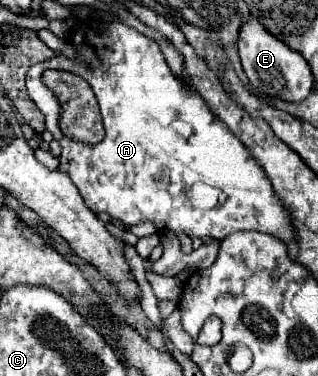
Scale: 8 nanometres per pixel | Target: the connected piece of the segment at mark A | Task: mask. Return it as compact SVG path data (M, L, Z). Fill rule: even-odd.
M113 21L103 31L89 25L81 27L81 31L75 31L71 37L71 45L77 59L57 55L55 59L37 63L27 71L27 93L45 113L45 127L63 147L59 171L71 177L93 213L109 213L111 217L129 225L151 221L159 233L169 229L175 235L191 233L195 237L225 239L235 231L263 231L283 239L285 243L293 241L289 215L275 197L269 179L263 175L263 169L251 157L247 147L229 131L229 127L213 117L203 99L199 99L197 91L181 85L153 39L119 21ZM45 69L71 71L91 85L105 125L105 139L99 145L77 145L59 131L59 103L41 83L41 73Z

